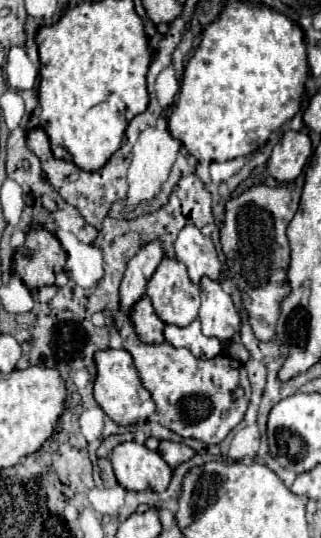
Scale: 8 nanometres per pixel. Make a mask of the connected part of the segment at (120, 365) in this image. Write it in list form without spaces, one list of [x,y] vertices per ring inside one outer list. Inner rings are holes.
[[[108,348],[108,350],[96,352],[96,368],[98,368],[98,376],[94,382],[94,398],[98,406],[106,412],[106,416],[114,420],[118,426],[146,422],[156,412],[156,404],[148,394],[148,390],[142,386],[140,376],[134,368],[132,356],[126,350]]]

